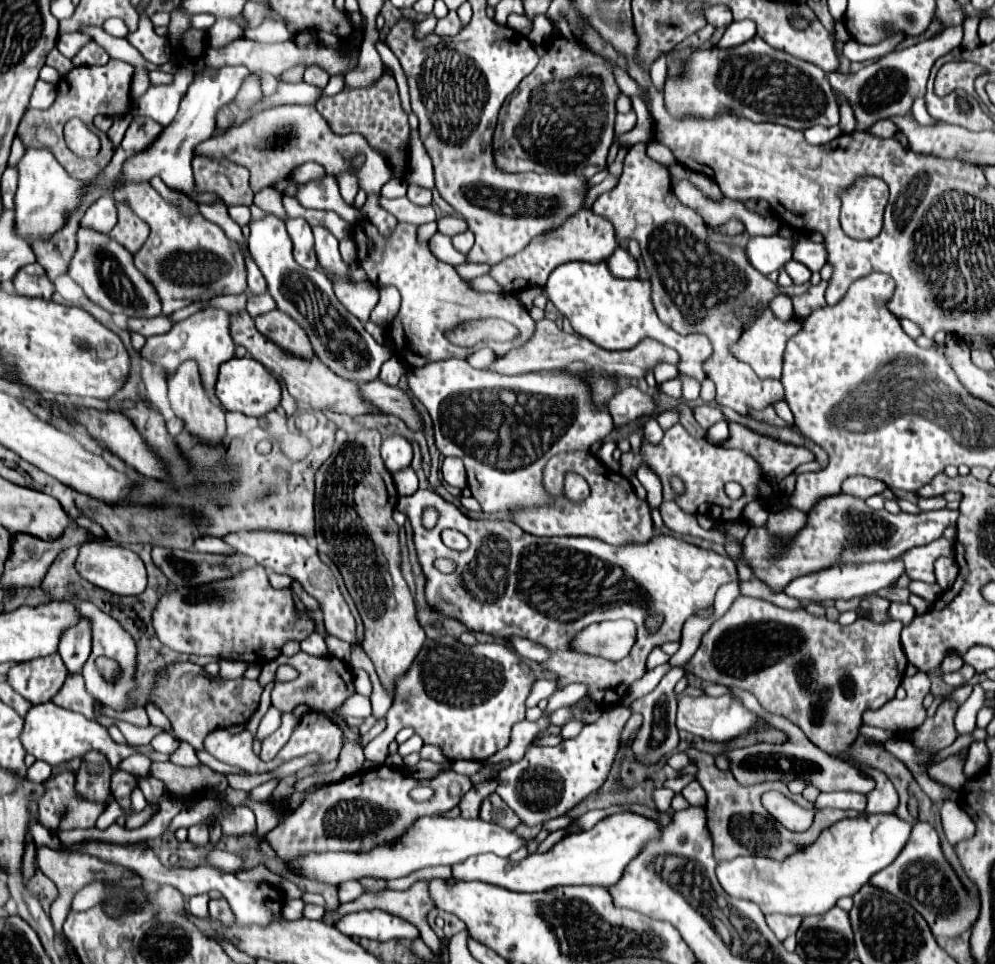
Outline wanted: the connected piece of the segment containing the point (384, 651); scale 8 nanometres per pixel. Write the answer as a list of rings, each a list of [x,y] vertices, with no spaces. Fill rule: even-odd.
[[[359,433],[353,435],[347,445],[343,445],[339,451],[335,451],[315,473],[315,505],[317,505],[317,545],[319,553],[327,553],[333,563],[337,565],[345,587],[349,595],[353,597],[359,615],[365,625],[365,637],[363,637],[363,649],[369,655],[369,659],[375,665],[375,671],[379,675],[379,681],[383,689],[389,693],[391,699],[395,699],[395,677],[405,675],[409,671],[409,665],[417,657],[421,643],[425,641],[425,631],[419,627],[415,619],[415,603],[409,591],[409,585],[405,583],[401,571],[399,571],[399,539],[397,539],[397,523],[393,521],[393,509],[397,505],[399,493],[395,489],[391,473],[385,469],[379,447],[375,447],[375,435],[373,433]]]

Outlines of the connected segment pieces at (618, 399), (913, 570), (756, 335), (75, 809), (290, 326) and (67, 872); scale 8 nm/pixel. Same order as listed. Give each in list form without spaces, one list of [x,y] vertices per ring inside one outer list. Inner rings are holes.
[[[621,385],[619,393],[609,403],[609,413],[619,427],[633,423],[637,417],[641,417],[641,413],[651,417],[657,411],[659,411],[659,403],[635,385]]]
[[[939,537],[937,541],[931,541],[929,545],[909,549],[909,553],[901,555],[901,561],[905,563],[905,571],[909,579],[935,583],[933,563],[939,557],[951,557],[951,555],[953,555],[953,543],[947,541],[945,537]]]
[[[765,309],[759,313],[757,321],[751,325],[749,335],[745,333],[739,339],[739,349],[745,357],[749,357],[749,365],[761,379],[781,379],[781,367],[783,367],[783,351],[787,345],[787,339],[801,329],[801,319],[791,321],[779,321],[771,309]]]
[[[65,769],[55,777],[43,781],[43,795],[39,797],[39,821],[51,831],[89,829],[107,805],[93,805],[81,801],[75,789],[75,773]]]
[[[273,309],[269,313],[257,315],[255,317],[255,327],[265,337],[269,337],[273,343],[277,343],[281,349],[285,349],[285,351],[289,351],[297,357],[315,359],[307,333],[295,321],[291,321],[291,317],[287,313],[281,313],[279,309]]]
[[[41,847],[39,853],[37,853],[37,865],[39,865],[39,869],[59,889],[59,899],[51,905],[51,921],[53,921],[53,927],[55,927],[56,933],[63,931],[63,923],[65,923],[65,917],[69,913],[71,899],[75,897],[75,893],[79,889],[83,889],[85,885],[89,885],[93,879],[119,881],[119,879],[129,879],[129,877],[135,877],[137,875],[137,873],[133,873],[133,869],[127,869],[123,865],[113,865],[113,863],[101,861],[101,859],[97,859],[93,855],[87,855],[87,853],[57,853],[55,849],[45,849],[45,847]]]

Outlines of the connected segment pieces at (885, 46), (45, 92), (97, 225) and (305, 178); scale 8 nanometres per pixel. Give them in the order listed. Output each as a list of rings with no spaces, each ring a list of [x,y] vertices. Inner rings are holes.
[[[897,33],[897,37],[889,37],[889,41],[881,41],[881,45],[857,45],[857,41],[847,41],[843,45],[843,55],[849,61],[867,61],[867,59],[879,59],[887,53],[891,53],[905,37]]]
[[[37,81],[33,95],[31,95],[31,107],[33,109],[49,109],[57,97],[57,85],[55,83],[45,83]]]
[[[105,195],[101,199],[97,199],[81,217],[81,227],[87,229],[97,229],[99,233],[109,233],[117,223],[117,209],[115,209],[115,201]]]
[[[303,163],[301,167],[297,167],[295,169],[295,173],[293,173],[293,179],[297,181],[297,183],[309,183],[309,181],[317,181],[317,179],[321,179],[321,177],[325,177],[325,169],[321,167],[321,165],[317,165],[317,163]]]

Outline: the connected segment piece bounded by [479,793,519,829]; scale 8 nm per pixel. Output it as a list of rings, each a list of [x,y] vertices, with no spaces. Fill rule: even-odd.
[[[491,793],[483,803],[481,803],[481,811],[479,817],[485,821],[495,821],[499,825],[503,825],[505,829],[515,829],[519,825],[517,815],[505,805],[503,799],[499,799],[497,793]]]

